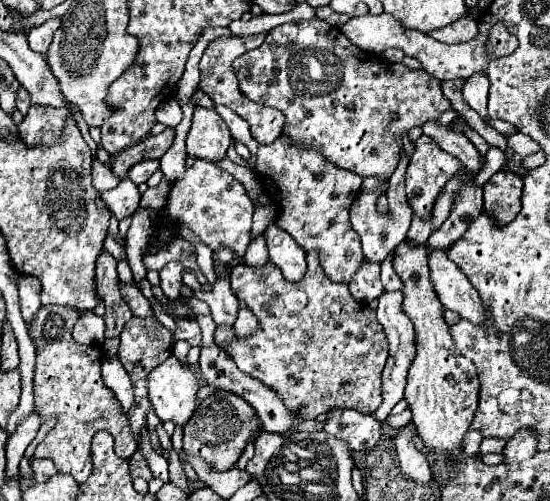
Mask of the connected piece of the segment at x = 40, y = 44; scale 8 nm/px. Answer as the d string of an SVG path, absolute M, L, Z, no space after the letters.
M54 17L54 19L48 19L46 23L42 23L42 25L38 25L38 27L32 27L32 29L26 33L26 37L28 37L28 41L30 41L30 47L36 49L36 51L40 51L40 53L46 53L50 41L52 41L52 33L56 31L58 25L60 25L60 19Z

